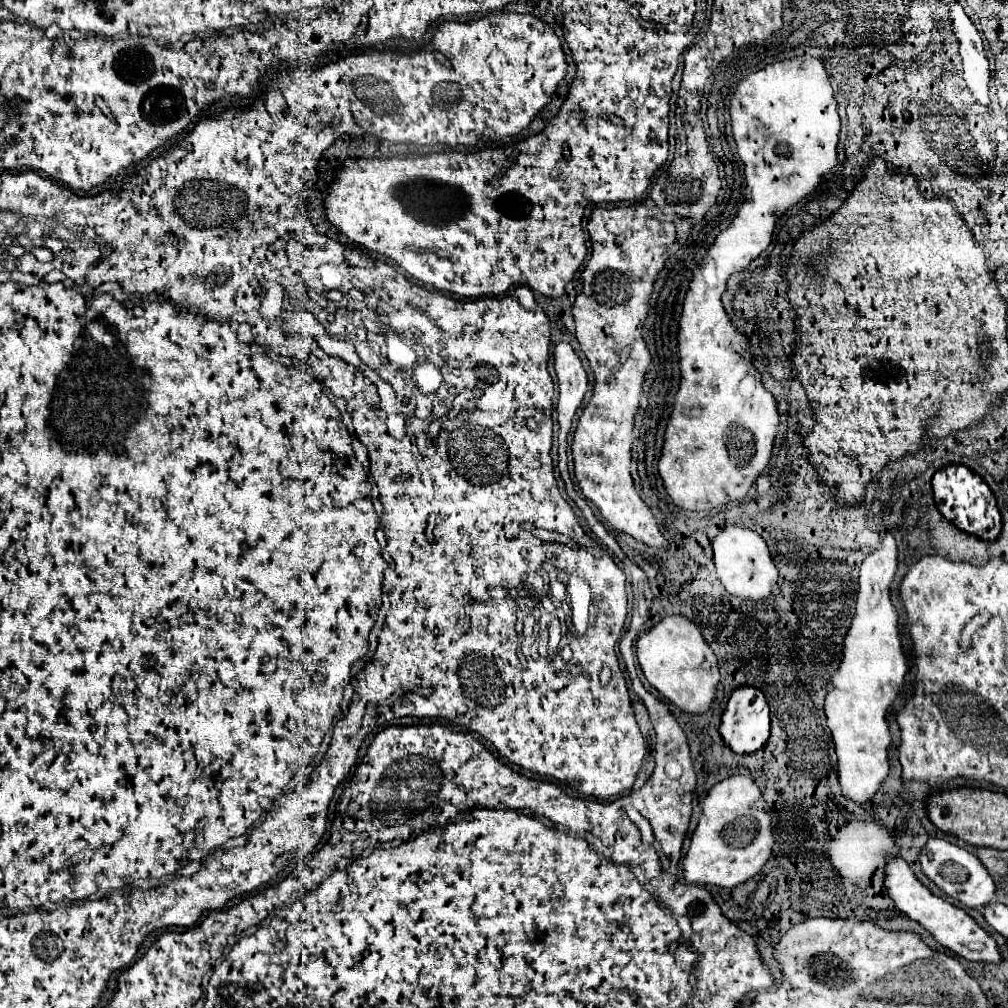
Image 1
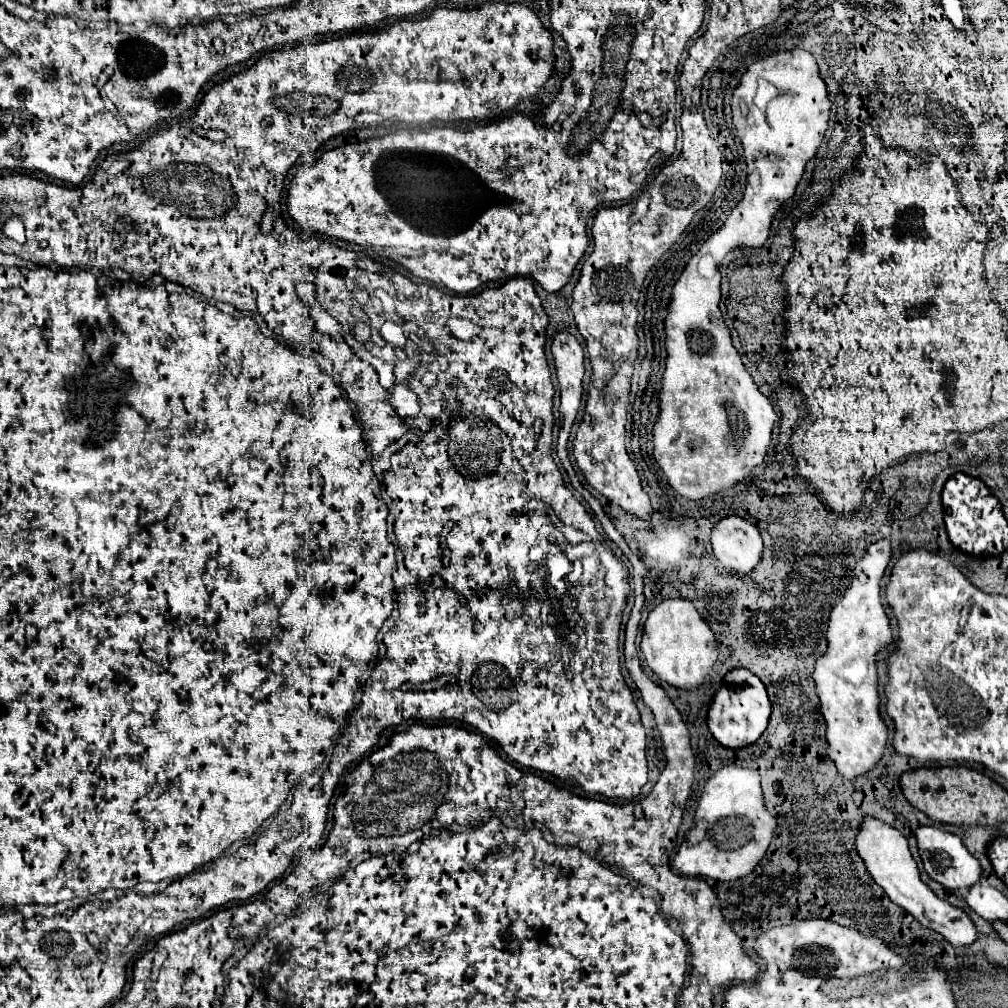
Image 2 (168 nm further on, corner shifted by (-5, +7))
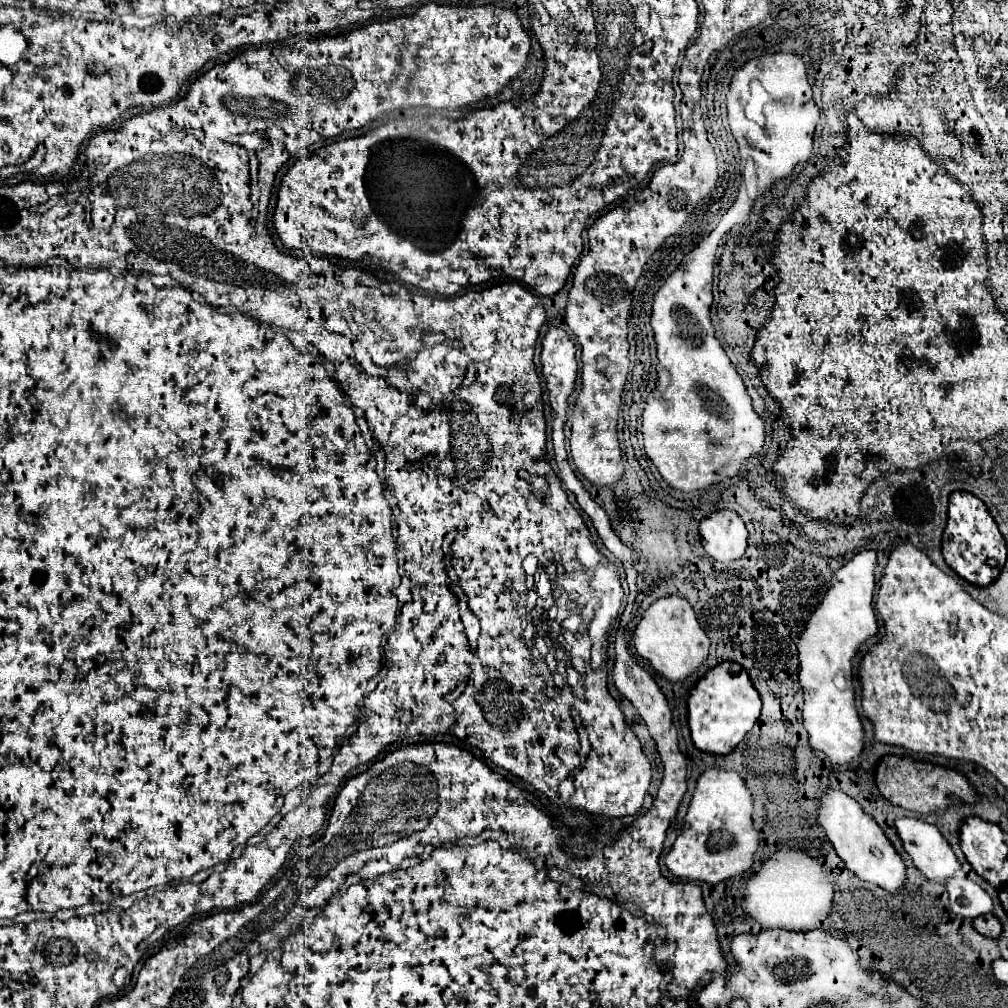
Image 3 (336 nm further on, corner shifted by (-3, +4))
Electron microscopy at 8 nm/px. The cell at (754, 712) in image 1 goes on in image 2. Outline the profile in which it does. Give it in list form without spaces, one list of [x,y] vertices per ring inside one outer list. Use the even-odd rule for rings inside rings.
[[[736,668],[724,676],[722,686],[714,696],[714,702],[708,710],[708,726],[710,726],[712,736],[720,744],[744,748],[748,744],[754,744],[764,734],[764,730],[768,728],[770,710],[772,706],[770,706],[766,686],[762,684],[762,680],[754,676],[750,670]]]

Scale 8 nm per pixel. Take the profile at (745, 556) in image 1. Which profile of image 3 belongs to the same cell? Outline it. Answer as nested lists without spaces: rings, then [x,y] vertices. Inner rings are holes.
[[[720,509],[700,521],[702,547],[716,561],[736,561],[748,547],[744,521],[732,509]]]

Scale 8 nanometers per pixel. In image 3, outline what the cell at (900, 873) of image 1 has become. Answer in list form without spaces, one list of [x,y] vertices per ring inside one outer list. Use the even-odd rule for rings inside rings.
[[[820,789],[818,793],[818,813],[816,825],[824,829],[826,839],[832,843],[838,857],[844,865],[858,875],[862,881],[870,881],[886,889],[888,893],[896,893],[906,881],[906,865],[902,857],[896,853],[892,843],[886,839],[884,831],[878,823],[862,811],[862,807],[838,789]]]

